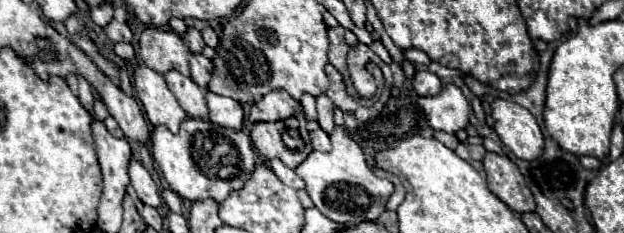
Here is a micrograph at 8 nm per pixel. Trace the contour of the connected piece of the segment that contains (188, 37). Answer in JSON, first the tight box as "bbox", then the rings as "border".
{"bbox":[182,28,204,52],"border":[[[188,28],[188,32],[182,36],[186,46],[190,48],[190,52],[202,52],[204,50],[204,40],[202,40],[202,34],[196,30],[196,28]]]}

